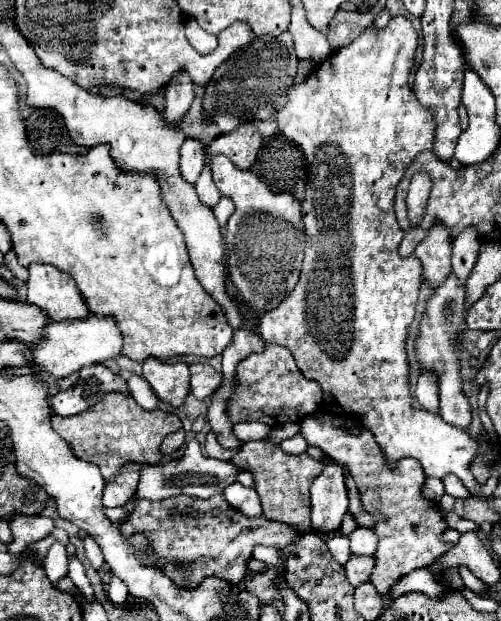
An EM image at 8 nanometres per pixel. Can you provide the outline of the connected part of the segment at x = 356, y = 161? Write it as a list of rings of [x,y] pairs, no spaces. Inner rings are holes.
[[[404,17],[392,19],[390,25],[386,25],[380,31],[368,29],[364,31],[358,39],[354,39],[350,45],[334,51],[326,61],[322,61],[318,65],[316,71],[312,71],[302,83],[296,83],[290,87],[288,91],[288,103],[276,113],[278,119],[278,131],[286,139],[284,147],[266,147],[268,151],[262,151],[258,155],[258,161],[254,163],[252,171],[266,183],[266,187],[274,193],[304,193],[304,201],[302,201],[302,221],[304,221],[304,229],[306,229],[306,251],[304,251],[304,263],[302,263],[302,273],[300,273],[300,281],[294,287],[294,291],[272,311],[264,313],[260,317],[260,333],[266,339],[266,343],[278,343],[282,347],[286,347],[294,359],[296,365],[300,367],[300,371],[304,373],[304,377],[314,379],[322,385],[324,391],[324,401],[322,405],[334,413],[334,415],[354,415],[354,417],[362,417],[364,427],[368,427],[376,441],[382,445],[382,451],[386,453],[388,463],[394,467],[398,459],[402,457],[414,457],[420,461],[426,477],[446,477],[446,475],[456,475],[466,489],[480,491],[480,485],[476,483],[472,471],[470,471],[470,463],[472,459],[478,455],[478,441],[474,437],[468,435],[466,429],[448,425],[439,414],[433,414],[423,409],[414,409],[412,407],[412,395],[408,389],[408,359],[406,359],[406,335],[408,335],[408,327],[414,319],[414,305],[416,305],[416,297],[418,297],[418,289],[422,283],[422,265],[420,259],[416,259],[414,255],[410,257],[402,257],[398,253],[398,245],[402,239],[402,231],[398,227],[396,215],[394,215],[394,191],[396,185],[400,183],[402,175],[406,173],[406,169],[410,167],[410,163],[414,161],[414,157],[424,151],[424,149],[432,149],[432,137],[434,137],[434,121],[432,115],[426,107],[420,105],[420,101],[416,99],[416,95],[410,89],[408,77],[410,77],[410,69],[414,65],[414,51],[418,45],[418,35],[416,29],[412,27],[412,23]]]

